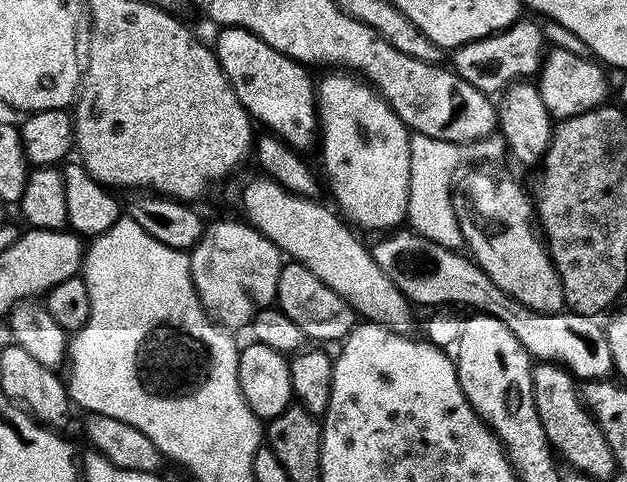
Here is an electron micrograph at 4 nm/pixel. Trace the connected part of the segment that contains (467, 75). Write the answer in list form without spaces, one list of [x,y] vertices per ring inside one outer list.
[[[520,19],[514,21],[508,29],[502,29],[500,33],[473,39],[473,43],[457,47],[450,54],[450,68],[454,69],[455,74],[465,83],[473,83],[473,87],[488,95],[502,94],[513,81],[534,78],[545,56],[543,29],[538,25],[540,22],[535,21]]]

